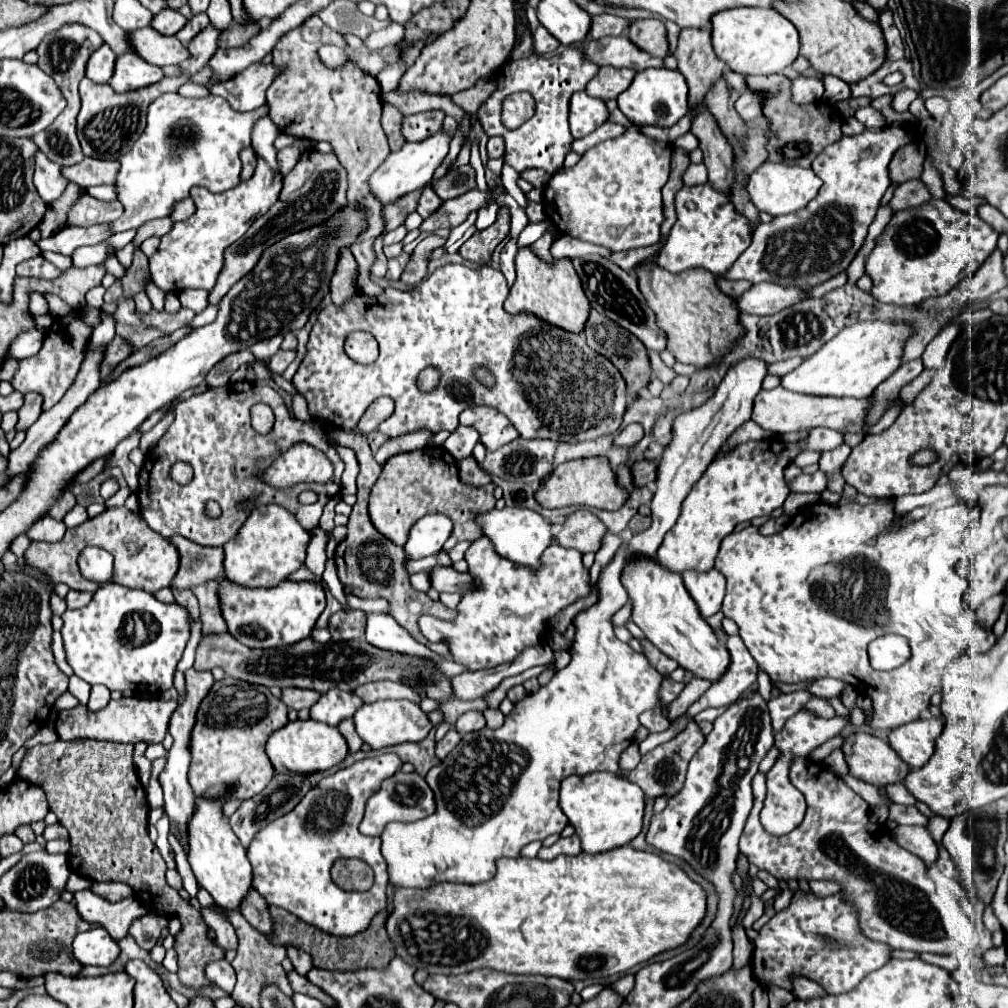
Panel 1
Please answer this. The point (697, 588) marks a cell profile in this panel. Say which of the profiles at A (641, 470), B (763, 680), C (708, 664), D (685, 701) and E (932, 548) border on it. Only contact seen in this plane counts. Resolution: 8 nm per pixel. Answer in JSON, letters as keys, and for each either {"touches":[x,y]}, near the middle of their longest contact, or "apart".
{"A":"apart","B":"apart","C":{"touches":[692,598]},"D":"apart","E":{"touches":[725,585]}}

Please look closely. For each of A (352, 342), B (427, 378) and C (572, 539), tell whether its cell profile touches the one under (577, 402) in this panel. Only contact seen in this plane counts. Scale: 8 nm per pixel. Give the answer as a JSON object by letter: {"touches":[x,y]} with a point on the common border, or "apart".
{"A":{"touches":[356,360]},"B":{"touches":[434,384]},"C":"apart"}

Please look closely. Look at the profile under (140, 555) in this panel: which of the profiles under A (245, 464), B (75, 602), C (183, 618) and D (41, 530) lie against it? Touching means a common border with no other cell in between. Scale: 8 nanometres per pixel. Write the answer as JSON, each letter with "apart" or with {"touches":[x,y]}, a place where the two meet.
{"A":{"touches":[152,528]},"B":{"touches":[82,590]},"C":{"touches":[113,571]},"D":{"touches":[51,542]}}

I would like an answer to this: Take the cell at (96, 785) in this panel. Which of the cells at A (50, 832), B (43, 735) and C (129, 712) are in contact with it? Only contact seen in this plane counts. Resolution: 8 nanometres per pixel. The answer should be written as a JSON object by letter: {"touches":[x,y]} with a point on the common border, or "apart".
{"A":{"touches":[65,828]},"B":{"touches":[43,744]},"C":{"touches":[96,739]}}

